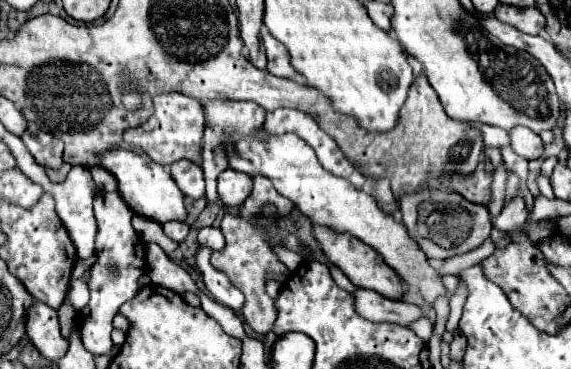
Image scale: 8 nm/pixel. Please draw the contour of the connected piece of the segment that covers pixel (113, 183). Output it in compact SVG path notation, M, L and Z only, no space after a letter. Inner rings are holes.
M91 167L91 173L93 173L93 181L97 183L99 189L103 189L103 191L117 191L117 179L113 179L113 175L107 169Z

